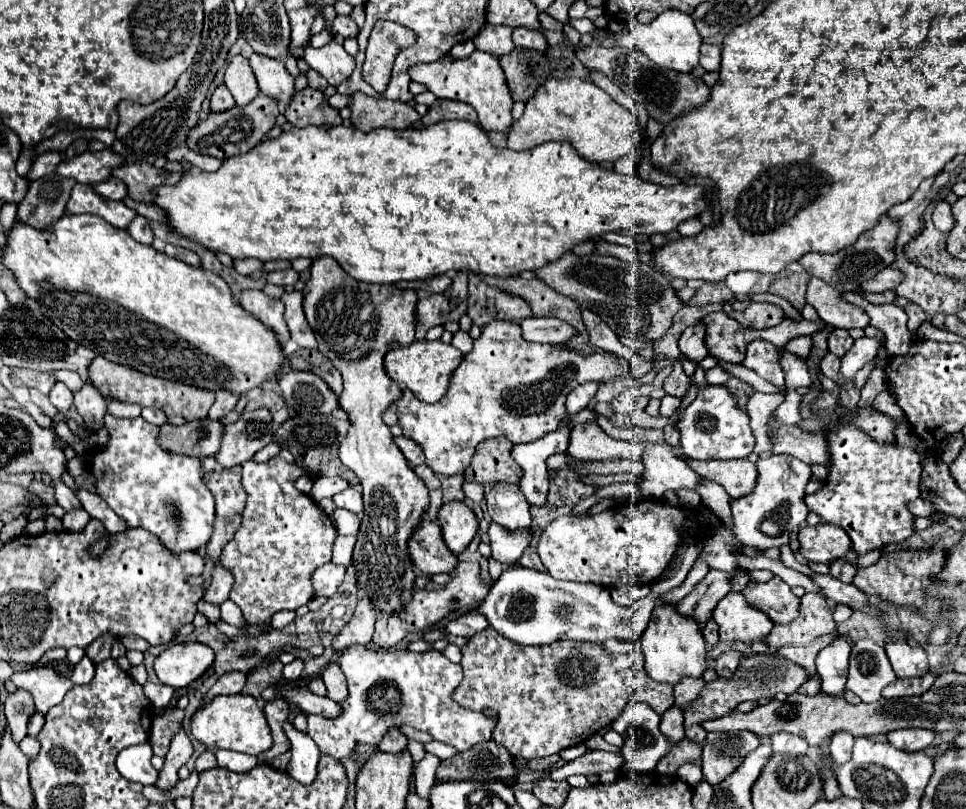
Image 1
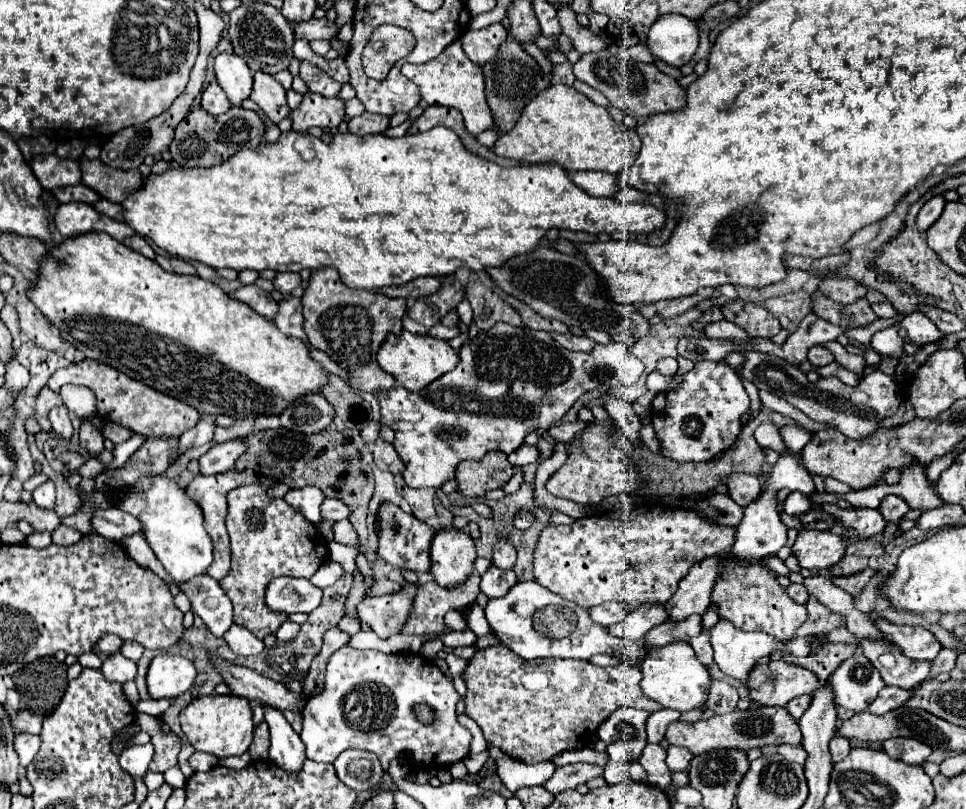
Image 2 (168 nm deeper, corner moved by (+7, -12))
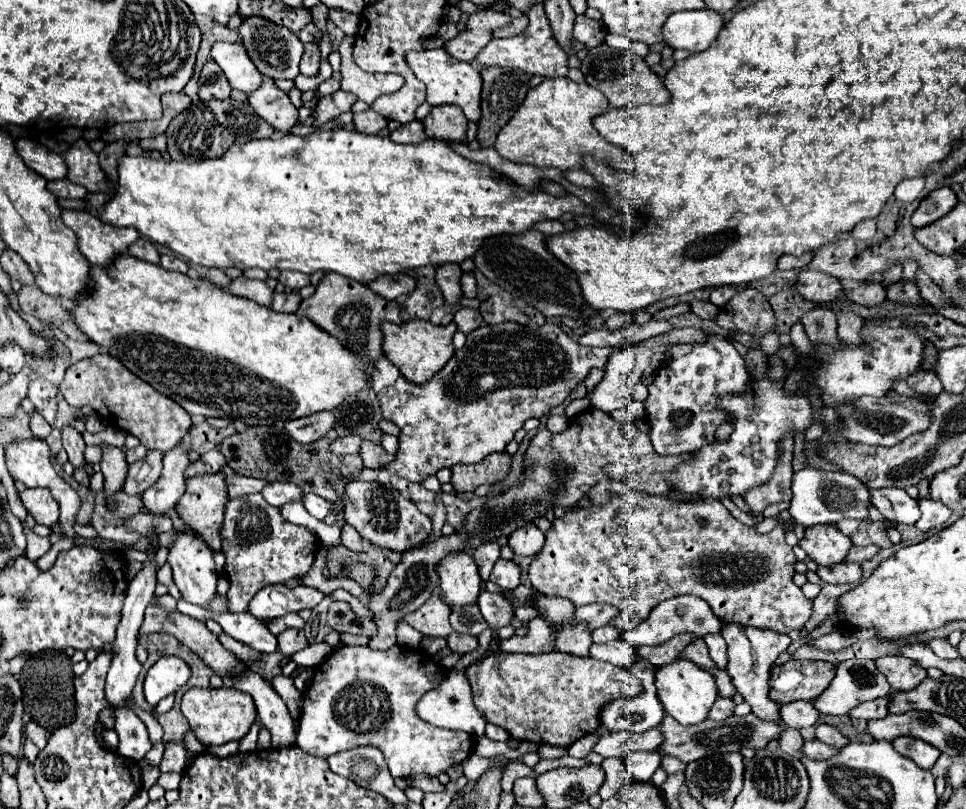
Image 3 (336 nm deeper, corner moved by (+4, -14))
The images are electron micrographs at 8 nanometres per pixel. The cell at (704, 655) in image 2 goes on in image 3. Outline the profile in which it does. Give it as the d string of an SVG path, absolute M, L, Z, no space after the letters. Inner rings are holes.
M701 638L693 640L693 642L683 650L683 658L699 664L701 668L705 668L705 670L709 670L709 672L715 670L715 662L711 660L709 650L707 650L707 644L705 644Z

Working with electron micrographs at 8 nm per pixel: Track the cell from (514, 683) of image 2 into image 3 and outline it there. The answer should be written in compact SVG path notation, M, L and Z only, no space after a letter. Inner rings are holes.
M495 652L483 658L479 664L467 668L467 678L473 690L473 704L483 712L489 724L501 726L515 740L529 740L537 746L571 746L579 738L593 734L601 722L601 708L617 698L635 698L643 692L641 680L629 670L601 662L595 658L579 658L571 654L547 652L547 654L505 654Z

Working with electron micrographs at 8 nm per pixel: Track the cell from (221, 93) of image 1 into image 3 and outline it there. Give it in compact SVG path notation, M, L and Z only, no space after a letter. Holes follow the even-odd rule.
M209 60L201 70L201 84L199 84L199 98L201 100L227 100L231 96L231 86L223 74L223 70Z

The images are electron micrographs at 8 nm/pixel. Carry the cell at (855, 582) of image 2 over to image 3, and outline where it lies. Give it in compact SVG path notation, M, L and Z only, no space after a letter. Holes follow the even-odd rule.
M835 564L835 566L819 566L817 574L827 584L857 584L861 580L861 566L859 564Z

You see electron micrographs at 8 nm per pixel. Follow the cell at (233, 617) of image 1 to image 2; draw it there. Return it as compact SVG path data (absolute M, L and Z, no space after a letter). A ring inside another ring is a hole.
M238 624L230 626L230 630L224 634L224 640L236 654L242 654L242 656L260 654L266 648L260 638L256 638L250 630L246 630L244 626L238 626Z

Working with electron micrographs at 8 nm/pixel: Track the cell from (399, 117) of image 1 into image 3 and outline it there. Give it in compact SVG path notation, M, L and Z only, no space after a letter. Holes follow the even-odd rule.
M369 108L367 112L355 114L353 124L355 124L355 130L361 134L377 134L387 126L387 120Z

